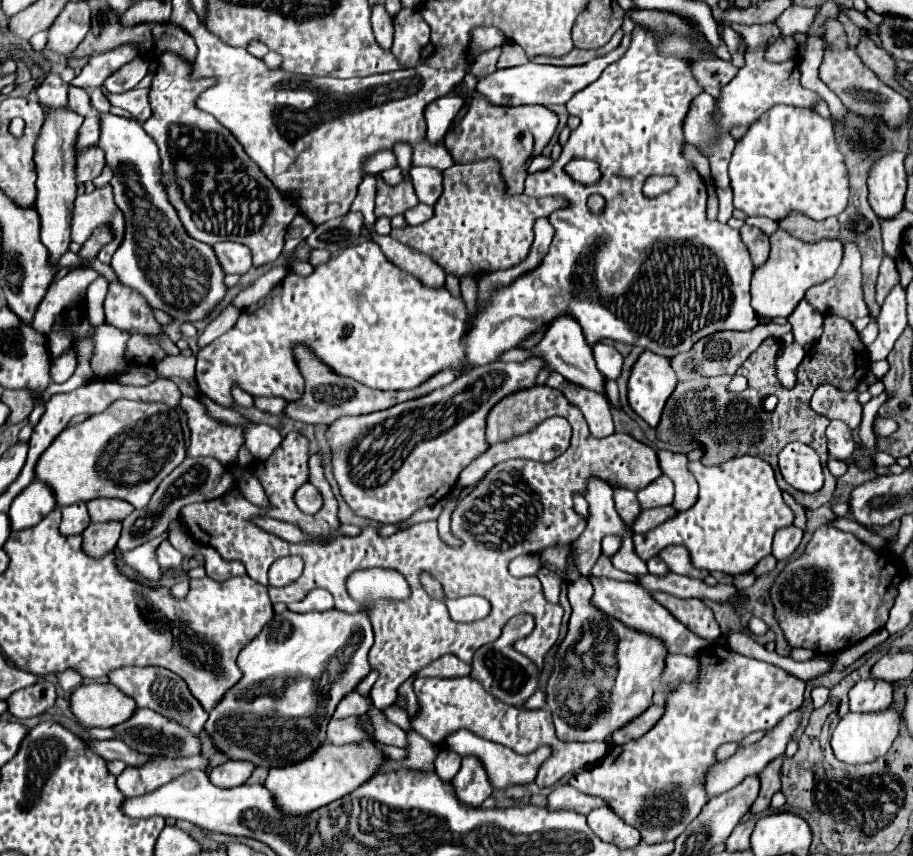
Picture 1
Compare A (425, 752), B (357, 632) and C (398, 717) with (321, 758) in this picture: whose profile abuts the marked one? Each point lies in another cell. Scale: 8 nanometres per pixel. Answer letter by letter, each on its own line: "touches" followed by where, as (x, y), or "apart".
A: touches (383, 765)
B: touches (300, 760)
C: apart

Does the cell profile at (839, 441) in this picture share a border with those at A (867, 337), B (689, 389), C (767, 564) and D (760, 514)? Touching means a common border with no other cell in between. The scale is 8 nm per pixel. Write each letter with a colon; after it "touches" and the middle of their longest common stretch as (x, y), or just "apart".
A: apart
B: touches (827, 439)
C: apart
D: apart

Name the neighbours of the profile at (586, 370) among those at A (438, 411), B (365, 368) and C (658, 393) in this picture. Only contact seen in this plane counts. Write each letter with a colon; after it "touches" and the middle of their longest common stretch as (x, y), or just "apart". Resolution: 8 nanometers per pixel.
A: touches (525, 361)
B: touches (579, 326)
C: apart

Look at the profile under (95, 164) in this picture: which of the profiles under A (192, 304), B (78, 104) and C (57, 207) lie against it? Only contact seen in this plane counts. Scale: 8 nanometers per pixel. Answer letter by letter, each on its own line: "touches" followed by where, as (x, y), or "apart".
A: touches (103, 154)
B: apart
C: touches (75, 169)

